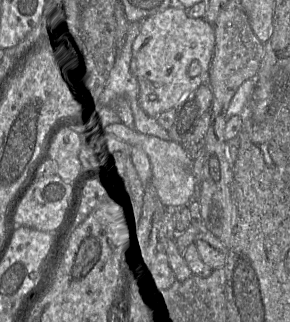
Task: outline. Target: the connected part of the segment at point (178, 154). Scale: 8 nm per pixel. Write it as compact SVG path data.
M112 125L99 131L108 136L127 142L129 146L140 146L147 154L153 175L153 185L163 205L168 210L187 206L193 199L196 180L193 174L193 159L179 143L162 140L155 136L145 135L135 130L128 130L124 125Z

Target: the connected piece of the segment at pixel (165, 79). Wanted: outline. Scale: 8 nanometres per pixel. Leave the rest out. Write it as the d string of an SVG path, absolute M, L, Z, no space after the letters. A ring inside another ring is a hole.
M172 5L141 21L132 45L130 70L139 85L138 102L150 117L175 109L185 98L208 81L215 49L213 25L204 18L191 18L186 9Z

